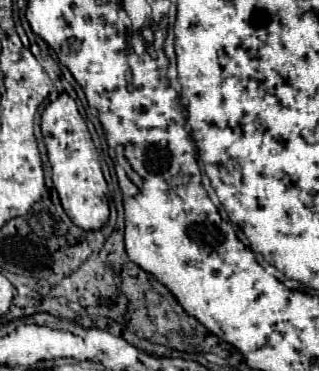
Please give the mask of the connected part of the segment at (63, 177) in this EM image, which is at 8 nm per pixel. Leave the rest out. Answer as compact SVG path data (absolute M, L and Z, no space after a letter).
M67 94L53 100L41 116L41 132L45 138L47 154L52 168L52 180L59 192L61 204L75 226L83 230L99 230L109 220L109 190L101 172L99 154L91 140L85 120L81 118L77 104Z

